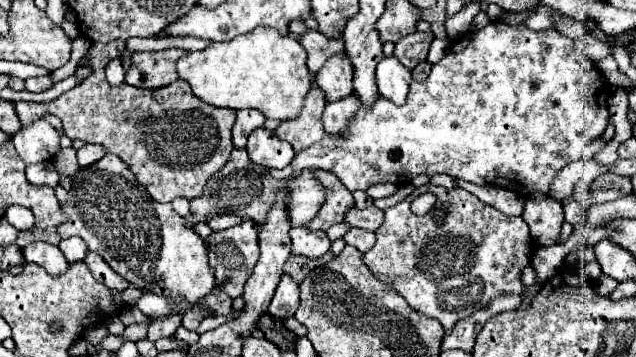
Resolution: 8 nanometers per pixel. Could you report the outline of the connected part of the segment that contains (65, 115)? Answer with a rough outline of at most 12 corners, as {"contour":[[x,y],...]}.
{"contour":[[92,44],[92,76],[22,124],[120,156],[156,202],[198,198],[234,148],[236,110],[110,86],[124,48]]}

